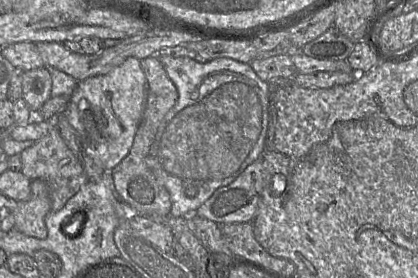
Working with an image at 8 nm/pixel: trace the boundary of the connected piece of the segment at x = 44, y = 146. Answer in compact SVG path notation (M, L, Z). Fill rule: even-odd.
M52 128L19 155L22 163L20 172L30 180L42 179L46 182L51 197L51 210L54 212L62 209L67 201L89 181L82 164L68 148L57 128Z

